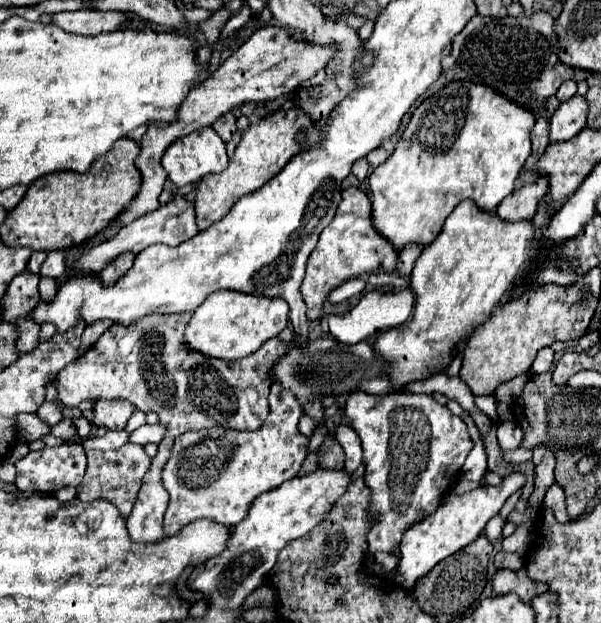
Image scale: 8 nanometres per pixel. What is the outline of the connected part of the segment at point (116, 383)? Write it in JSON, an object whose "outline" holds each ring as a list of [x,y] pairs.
{"outline":[[[149,314],[141,320],[137,320],[131,326],[121,326],[115,324],[111,326],[83,356],[79,356],[75,362],[65,366],[55,378],[55,386],[59,392],[59,400],[65,406],[79,406],[81,400],[129,400],[135,408],[143,412],[157,412],[159,422],[165,424],[165,436],[163,442],[157,448],[157,454],[151,460],[151,468],[147,470],[143,478],[143,486],[139,490],[139,498],[133,506],[133,512],[127,518],[127,530],[131,540],[135,542],[155,542],[165,536],[163,532],[163,514],[167,510],[169,494],[165,494],[163,482],[161,482],[161,470],[165,466],[169,456],[169,450],[173,446],[173,440],[187,432],[187,430],[201,430],[201,428],[211,428],[211,426],[227,426],[235,430],[257,430],[267,414],[269,414],[269,380],[267,372],[275,364],[279,356],[287,352],[287,344],[281,342],[279,338],[269,338],[261,350],[245,356],[243,360],[237,362],[225,362],[217,358],[209,358],[205,354],[197,354],[197,350],[189,350],[183,342],[185,326],[191,320],[191,314]]]}

